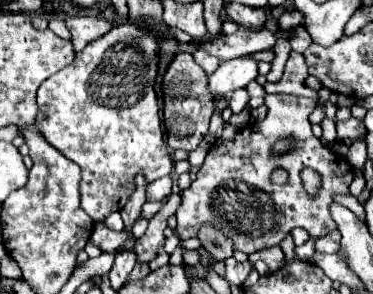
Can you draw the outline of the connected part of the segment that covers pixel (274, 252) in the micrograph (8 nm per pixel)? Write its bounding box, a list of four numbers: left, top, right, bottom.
[248,245,286,272]

